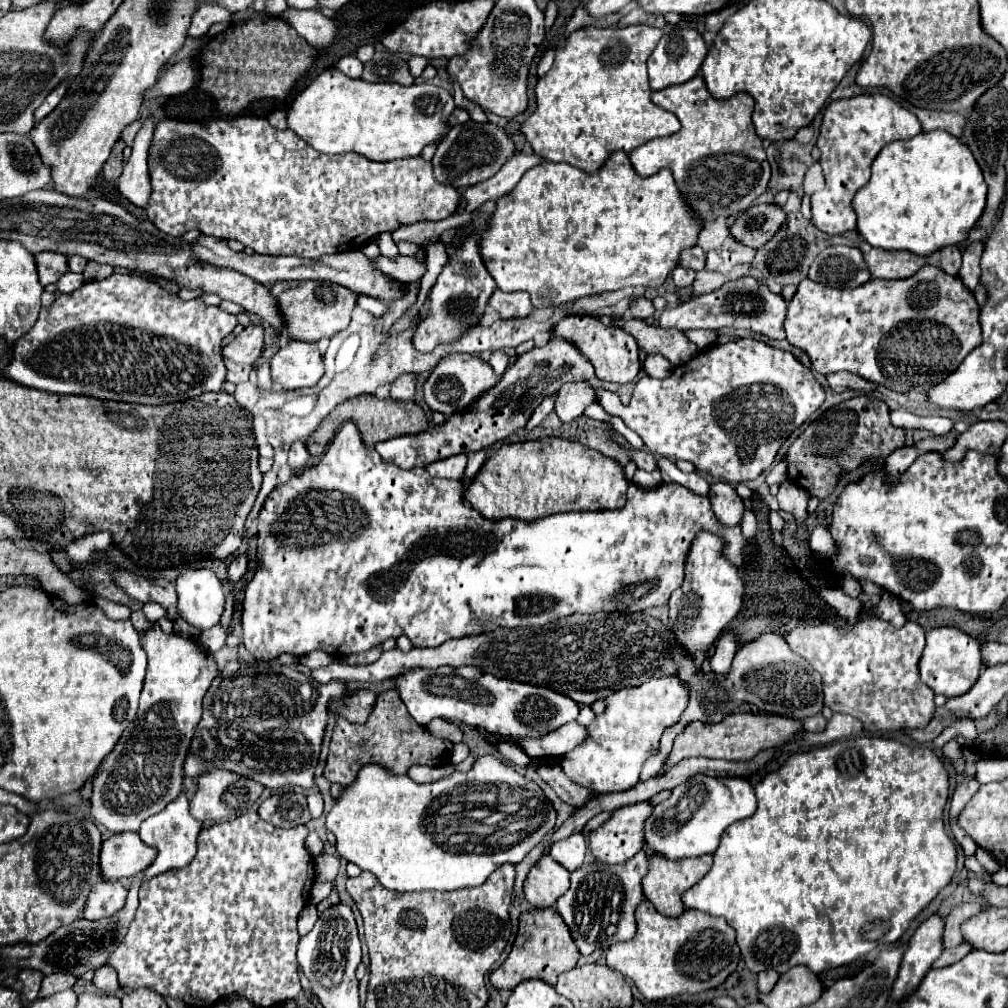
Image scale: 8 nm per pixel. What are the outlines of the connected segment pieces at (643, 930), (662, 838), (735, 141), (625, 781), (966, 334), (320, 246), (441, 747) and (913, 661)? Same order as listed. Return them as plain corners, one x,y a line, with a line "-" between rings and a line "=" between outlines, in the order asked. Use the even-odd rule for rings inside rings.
643,900
637,910
635,910
635,922
637,922
637,934
629,942
617,942
609,948
605,960
607,966
621,972
625,978
629,978
647,1000
665,1000
665,998
675,998
679,994
697,994
705,992
711,988
717,988
719,984
725,982
729,974
735,972
741,952
735,942
733,928
723,920
723,918
713,918
701,910
685,910
677,918
669,918
659,914
649,900
=
695,776
673,788
669,800
653,806
653,814
645,826
645,842
649,854
661,854
667,858
685,858
713,854
719,846
721,834
737,820
753,816
757,810
757,798
753,786
745,778
737,778
737,794
731,792
719,778
=
695,76
689,82
653,92
651,100
673,112
681,122
681,130
671,136
653,138
631,150
629,158
637,174
651,176
661,168
669,168
681,194
687,198
703,224
715,220
717,216
729,216
735,210
745,210
759,194
767,190
771,168
763,142
755,134
751,122
753,98
749,94
739,92
727,100
713,98
703,78
-
737,204
739,208
733,210
=
653,678
637,688
615,692
605,702
607,710
589,724
589,738
569,754
561,756
565,774
597,794
627,790
639,782
641,766
659,744
663,730
675,724
687,708
687,690
677,678
=
923,266
919,268
911,278
905,278
905,280
869,280
865,284
861,284
859,288
845,288
845,290
837,290
837,288
827,288
827,286
821,286
819,282
809,282
807,278
801,280
795,296
791,298
789,302
789,310
787,310
787,318
785,318
785,332
787,332
787,340
805,350
811,358
811,364
813,364
813,370
819,372
819,374
833,374
833,372
841,372
841,370
847,370
847,372
853,372
853,374
859,374
861,378
865,380
871,380
875,384
885,384
887,388
895,390
895,392
905,392
905,390
929,390
931,386
939,384
941,380
945,380
953,370
957,370
957,366
963,362
963,358
981,344
981,326
979,326
979,306
971,294
971,290
967,290
963,286
963,282
957,278
957,276
949,276
945,274
943,270
939,270
937,266
=
237,116
237,118
217,118
209,122
181,122
181,120
163,120
157,124
153,134
153,144
149,148
149,174
151,174
151,202
147,208
147,218
165,234
171,236
183,236
187,230
197,228
203,234
223,238
223,240
239,240
243,246
253,248
257,254
269,254
269,256
301,256
301,258
319,258
325,254
337,254
337,252
349,252
349,250
361,250
365,242
371,238
377,238
381,232
391,232
403,224
415,224
425,220
443,220
455,214
461,192
439,184
433,176
433,164
421,156
417,158
403,158
403,160
391,160
391,162
371,162
367,158
361,158
359,154
321,154
307,146
305,140
297,138
291,130
275,130
269,126
265,118
255,116
=
387,690
377,696
373,714
369,716
369,722
365,722
365,726
353,726
351,722
341,722
341,718
337,720
323,774
331,784
349,786
349,782
353,782
357,774
357,766
377,762
397,774
407,774
407,770
415,764
427,764
427,766
449,764
451,748
453,744
449,740
425,734
425,728
413,722
413,718
409,718
409,712
405,710
401,698
397,698
397,692
=
865,616
853,626
833,626
833,624
819,624
819,626
797,626
791,632
787,632
785,642
789,648
805,658
823,680
823,694
825,694
825,706
829,706
833,712
849,714
863,722
863,728
869,732
899,732
901,728
917,728
925,726
927,718
933,716
935,704
933,704
933,690
925,686
919,678
919,658
925,646
925,630
917,622
905,622
901,628
895,628
893,624

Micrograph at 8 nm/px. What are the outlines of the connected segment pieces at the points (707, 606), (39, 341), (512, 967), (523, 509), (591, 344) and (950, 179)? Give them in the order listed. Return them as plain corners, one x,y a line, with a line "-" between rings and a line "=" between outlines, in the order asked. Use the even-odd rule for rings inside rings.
699,532
685,560
685,580
669,600
671,630
677,636
677,642
689,650
697,666
703,664
705,652
739,614
743,602
743,580
739,570
725,558
725,546
727,542
723,538
717,538
711,532
=
113,272
105,280
93,280
85,282
79,290
71,294
61,294
49,308
41,308
39,320
35,326
17,340
13,350
13,360
7,368
3,368
3,374
23,386
31,386
37,390
53,392
53,394
79,394
79,396
93,396
101,400
119,400
119,402
133,402
133,404
171,404
181,402
187,398
187,392
193,392
193,388
201,388
203,392
221,392
225,382
225,364
221,356
221,340
233,332
237,326
237,316
221,310
219,306
203,304
201,300
181,300
177,294
165,290
155,278
145,278
145,274
131,274
131,272
=
533,908
529,912
523,912
519,918
519,932
513,944
513,950
509,952
507,960
491,972
491,984
497,990
513,990
523,980
543,980
551,986
555,986
557,976
565,970
571,970
579,960
579,950
569,934
569,928
565,926
563,918
553,908
=
541,438
501,444
465,490
465,500
487,520
537,520
557,512
621,508
627,500
627,486
623,466
613,458
575,440
=
565,316
553,328
553,336
561,336
571,342
595,368
595,375
605,382
631,382
637,378
641,370
637,342
633,342
631,334
625,330
617,330
613,326
605,326
601,320
593,316
=
933,130
921,132
911,140
895,140
887,144
873,160
871,180
855,194
853,208
857,212
857,230
871,246
927,256
943,246
963,242
983,214
985,198
987,184
967,144
945,130

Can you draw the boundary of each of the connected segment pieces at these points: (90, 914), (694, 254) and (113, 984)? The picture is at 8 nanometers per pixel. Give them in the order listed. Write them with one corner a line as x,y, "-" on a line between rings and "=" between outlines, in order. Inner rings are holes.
99,880
87,896
83,916
87,920
107,918
109,914
121,910
121,906
125,904
125,896
127,890
119,880
=
693,246
689,250
683,250
677,266
683,266
683,268
689,268
689,270
699,272
699,270
705,268
705,252
699,246
=
111,964
99,968
93,976
93,984
107,994
115,994
119,990
119,982
117,982
117,970

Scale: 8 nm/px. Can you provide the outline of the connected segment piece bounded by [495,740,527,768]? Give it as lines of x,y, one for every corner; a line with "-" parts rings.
501,740
501,742
495,744
495,748
497,748
497,752
499,752
507,762
511,762
511,764
515,764
515,766
519,766
519,768
525,768
525,766
527,766
527,756
521,752
519,746

